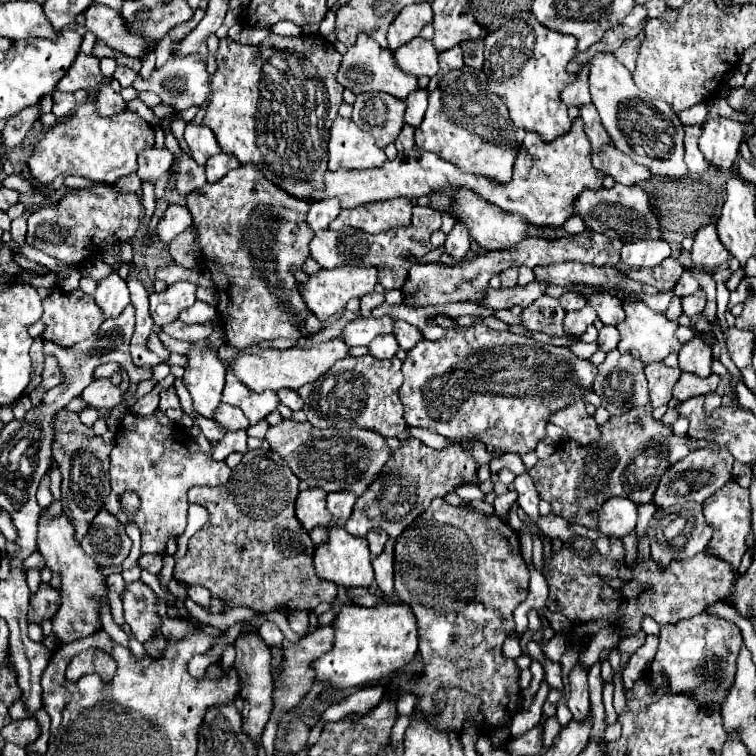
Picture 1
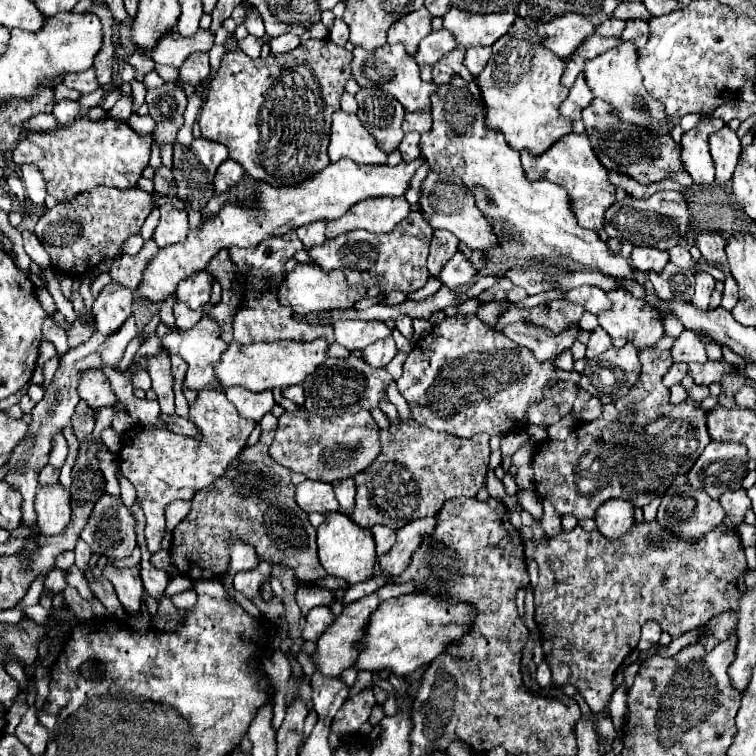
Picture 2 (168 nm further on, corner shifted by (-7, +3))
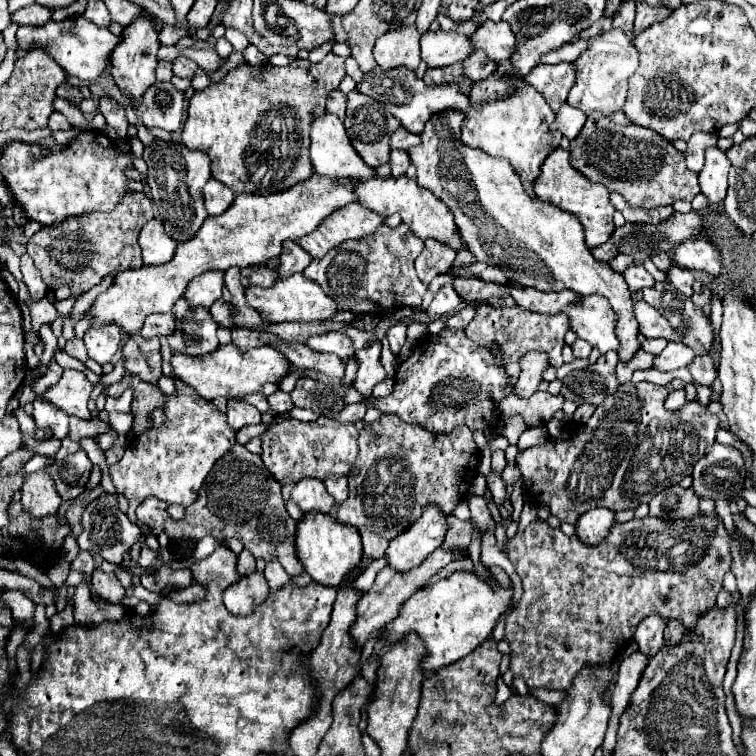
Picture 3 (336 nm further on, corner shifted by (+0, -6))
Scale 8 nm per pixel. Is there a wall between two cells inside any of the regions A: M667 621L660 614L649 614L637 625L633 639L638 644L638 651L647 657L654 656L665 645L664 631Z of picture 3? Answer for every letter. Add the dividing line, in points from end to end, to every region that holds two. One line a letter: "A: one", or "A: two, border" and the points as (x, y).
A: one

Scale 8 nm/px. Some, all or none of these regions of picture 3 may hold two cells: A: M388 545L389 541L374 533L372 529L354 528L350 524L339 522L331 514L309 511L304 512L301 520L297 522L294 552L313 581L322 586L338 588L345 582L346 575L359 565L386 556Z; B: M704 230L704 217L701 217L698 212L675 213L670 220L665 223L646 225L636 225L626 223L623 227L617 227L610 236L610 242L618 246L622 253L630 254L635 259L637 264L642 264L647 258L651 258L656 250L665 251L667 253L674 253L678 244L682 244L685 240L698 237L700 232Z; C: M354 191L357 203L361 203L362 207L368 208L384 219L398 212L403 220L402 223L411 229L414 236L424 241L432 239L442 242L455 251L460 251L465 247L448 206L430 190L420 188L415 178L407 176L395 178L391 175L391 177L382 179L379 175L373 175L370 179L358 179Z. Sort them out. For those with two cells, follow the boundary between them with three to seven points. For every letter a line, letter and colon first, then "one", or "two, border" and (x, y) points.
A: two, border (359, 529), (362, 546), (363, 562)
B: one
C: one

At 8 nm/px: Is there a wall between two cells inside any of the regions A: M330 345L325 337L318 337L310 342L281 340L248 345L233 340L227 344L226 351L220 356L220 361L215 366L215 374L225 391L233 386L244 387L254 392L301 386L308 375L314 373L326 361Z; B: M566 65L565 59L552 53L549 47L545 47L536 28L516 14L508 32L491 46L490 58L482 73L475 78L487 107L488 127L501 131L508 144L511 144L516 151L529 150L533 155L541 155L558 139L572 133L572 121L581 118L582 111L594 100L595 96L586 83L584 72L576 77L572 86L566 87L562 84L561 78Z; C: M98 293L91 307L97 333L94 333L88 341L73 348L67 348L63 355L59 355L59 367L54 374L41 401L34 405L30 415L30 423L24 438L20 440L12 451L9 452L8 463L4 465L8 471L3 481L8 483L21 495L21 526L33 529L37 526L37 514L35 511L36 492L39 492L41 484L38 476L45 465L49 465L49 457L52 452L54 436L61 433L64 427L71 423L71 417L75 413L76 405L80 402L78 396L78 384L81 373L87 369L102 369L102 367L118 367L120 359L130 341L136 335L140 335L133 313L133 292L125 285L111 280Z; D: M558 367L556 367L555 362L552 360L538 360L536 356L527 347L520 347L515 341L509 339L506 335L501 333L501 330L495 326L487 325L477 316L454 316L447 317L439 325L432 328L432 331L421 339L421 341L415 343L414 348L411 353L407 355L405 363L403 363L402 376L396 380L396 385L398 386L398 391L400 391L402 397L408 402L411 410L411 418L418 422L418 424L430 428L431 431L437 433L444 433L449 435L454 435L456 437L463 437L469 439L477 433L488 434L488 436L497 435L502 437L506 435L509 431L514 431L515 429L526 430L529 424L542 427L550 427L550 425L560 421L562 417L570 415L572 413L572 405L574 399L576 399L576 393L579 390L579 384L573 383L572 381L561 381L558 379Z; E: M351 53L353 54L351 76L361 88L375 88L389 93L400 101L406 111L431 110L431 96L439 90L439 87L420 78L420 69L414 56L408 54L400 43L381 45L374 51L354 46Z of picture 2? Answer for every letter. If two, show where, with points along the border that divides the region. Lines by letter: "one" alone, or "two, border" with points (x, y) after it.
A: one
B: two, border (569, 87), (568, 93), (559, 105), (558, 110), (572, 120)
C: two, border (131, 316), (109, 334), (97, 332)
D: two, border (560, 381), (550, 389), (547, 389), (543, 393), (543, 399), (526, 412), (530, 423)
E: one

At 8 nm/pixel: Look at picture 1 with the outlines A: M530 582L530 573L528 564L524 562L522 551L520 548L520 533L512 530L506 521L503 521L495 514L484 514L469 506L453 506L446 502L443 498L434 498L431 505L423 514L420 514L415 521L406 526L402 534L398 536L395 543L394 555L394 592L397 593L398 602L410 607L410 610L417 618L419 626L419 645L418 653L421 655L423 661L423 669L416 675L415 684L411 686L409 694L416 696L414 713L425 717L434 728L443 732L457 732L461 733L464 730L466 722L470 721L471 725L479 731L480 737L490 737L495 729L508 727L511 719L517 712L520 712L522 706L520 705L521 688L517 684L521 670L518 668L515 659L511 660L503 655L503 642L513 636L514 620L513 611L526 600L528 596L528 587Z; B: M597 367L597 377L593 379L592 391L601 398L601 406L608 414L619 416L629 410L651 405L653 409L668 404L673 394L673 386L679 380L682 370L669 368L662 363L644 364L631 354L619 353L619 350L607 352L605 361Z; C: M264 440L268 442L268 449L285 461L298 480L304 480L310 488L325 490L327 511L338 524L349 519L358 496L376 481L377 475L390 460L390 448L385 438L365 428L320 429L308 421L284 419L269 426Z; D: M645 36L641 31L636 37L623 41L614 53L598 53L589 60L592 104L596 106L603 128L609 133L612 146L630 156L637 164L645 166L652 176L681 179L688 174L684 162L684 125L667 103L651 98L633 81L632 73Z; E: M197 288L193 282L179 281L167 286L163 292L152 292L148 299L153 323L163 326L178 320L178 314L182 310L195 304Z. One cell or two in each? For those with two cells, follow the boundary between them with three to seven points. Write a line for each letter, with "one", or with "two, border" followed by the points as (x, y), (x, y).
A: one
B: two, border (646, 365), (643, 368), (643, 373), (650, 404)
C: two, border (327, 493), (340, 489), (349, 489), (357, 496)
D: two, border (614, 52), (614, 55), (632, 72)
E: one

